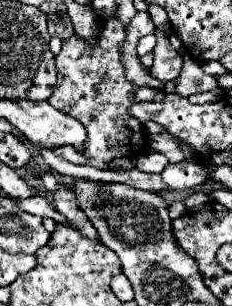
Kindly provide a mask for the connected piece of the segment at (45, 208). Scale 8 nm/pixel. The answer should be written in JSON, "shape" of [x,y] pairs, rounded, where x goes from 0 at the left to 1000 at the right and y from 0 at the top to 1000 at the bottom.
{"shape":[[[155,637],[155,644],[121,650],[121,657],[69,657],[69,663],[78,663],[103,690],[121,690],[121,696],[138,696],[138,703],[216,709],[216,716],[233,716],[241,729],[276,729],[276,735],[310,742],[310,729],[302,729],[267,696],[250,696],[250,690],[233,683],[233,670],[224,670],[207,650],[190,650],[181,637]]]}

